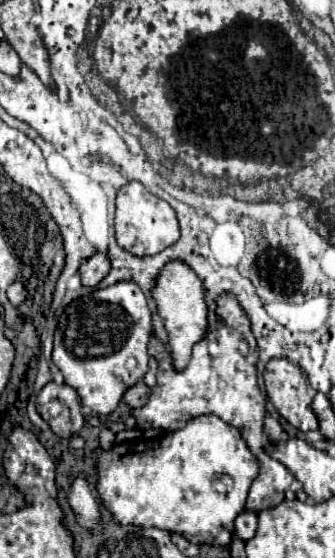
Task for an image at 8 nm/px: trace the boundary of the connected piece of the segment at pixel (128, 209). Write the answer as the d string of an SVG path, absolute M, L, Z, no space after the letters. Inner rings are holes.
M131 181L123 185L117 193L117 211L115 211L115 233L117 243L133 255L155 255L167 245L179 239L179 225L171 205L155 195L151 195L141 183Z

